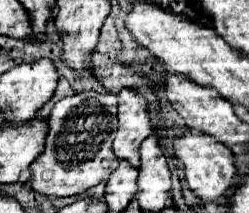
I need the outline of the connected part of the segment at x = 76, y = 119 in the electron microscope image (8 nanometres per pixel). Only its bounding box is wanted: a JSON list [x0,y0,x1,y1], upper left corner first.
[31,92,119,196]

